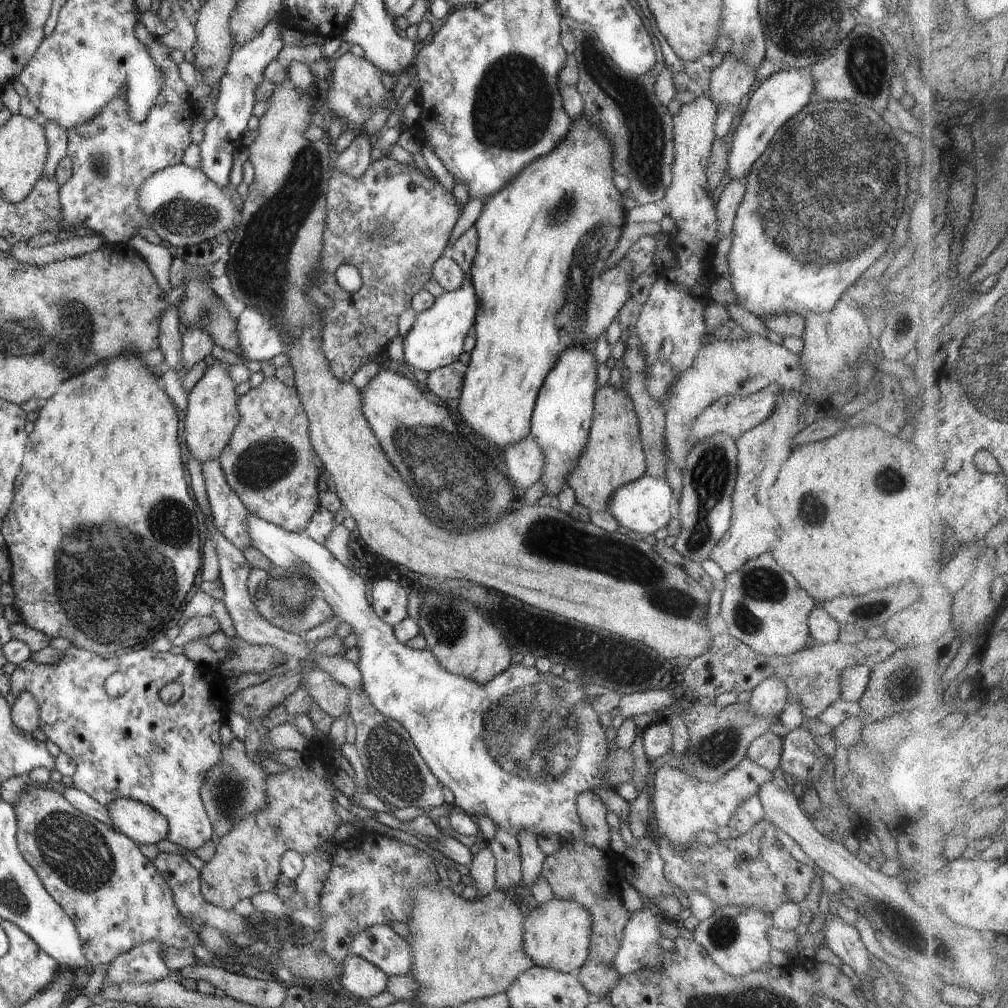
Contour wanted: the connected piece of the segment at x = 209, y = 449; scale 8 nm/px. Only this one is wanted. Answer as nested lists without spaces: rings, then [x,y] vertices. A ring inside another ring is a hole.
[[[216,359],[214,364],[206,367],[206,372],[188,394],[187,413],[183,414],[186,442],[190,456],[202,465],[220,458],[239,421],[240,413],[236,404],[239,397],[236,396],[237,383],[230,377],[230,367]]]

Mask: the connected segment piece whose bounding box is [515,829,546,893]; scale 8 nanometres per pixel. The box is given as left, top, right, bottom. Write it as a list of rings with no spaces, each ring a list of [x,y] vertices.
[[[522,829],[518,832],[518,836],[515,837],[518,839],[521,848],[521,884],[524,889],[521,889],[520,893],[527,893],[529,885],[534,884],[538,880],[538,876],[541,876],[546,854],[538,846],[537,836],[534,832]]]

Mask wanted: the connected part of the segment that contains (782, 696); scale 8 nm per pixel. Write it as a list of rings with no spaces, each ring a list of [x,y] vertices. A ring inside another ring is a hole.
[[[768,676],[756,688],[753,688],[749,704],[754,716],[776,716],[781,714],[788,702],[788,688],[776,676]]]

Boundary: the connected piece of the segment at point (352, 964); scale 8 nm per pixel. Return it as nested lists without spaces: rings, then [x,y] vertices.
[[[350,953],[343,960],[342,976],[337,985],[352,992],[354,997],[369,1000],[386,990],[388,977],[376,964]]]

